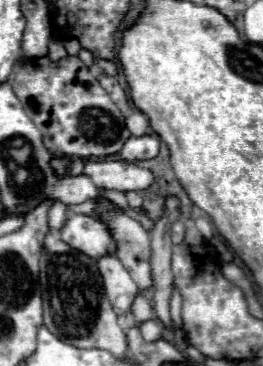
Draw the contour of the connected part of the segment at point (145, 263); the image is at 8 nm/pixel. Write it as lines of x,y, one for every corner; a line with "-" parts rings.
86,200
82,204
74,204
74,206
68,206
68,212
74,212
74,214
86,214
86,216
92,216
100,222
104,222
108,228
110,228
110,234
116,242
116,258
124,264
124,268
130,272
132,280
138,284
140,290
144,288
150,288
152,286
152,268
150,268
150,234
142,228
140,222
136,222
134,218
130,218
126,212
122,212
114,202
108,202
108,200

